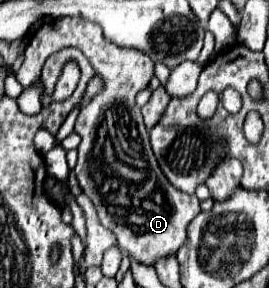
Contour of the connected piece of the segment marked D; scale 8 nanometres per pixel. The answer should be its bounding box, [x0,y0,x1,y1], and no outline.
[17,17,201,267]

